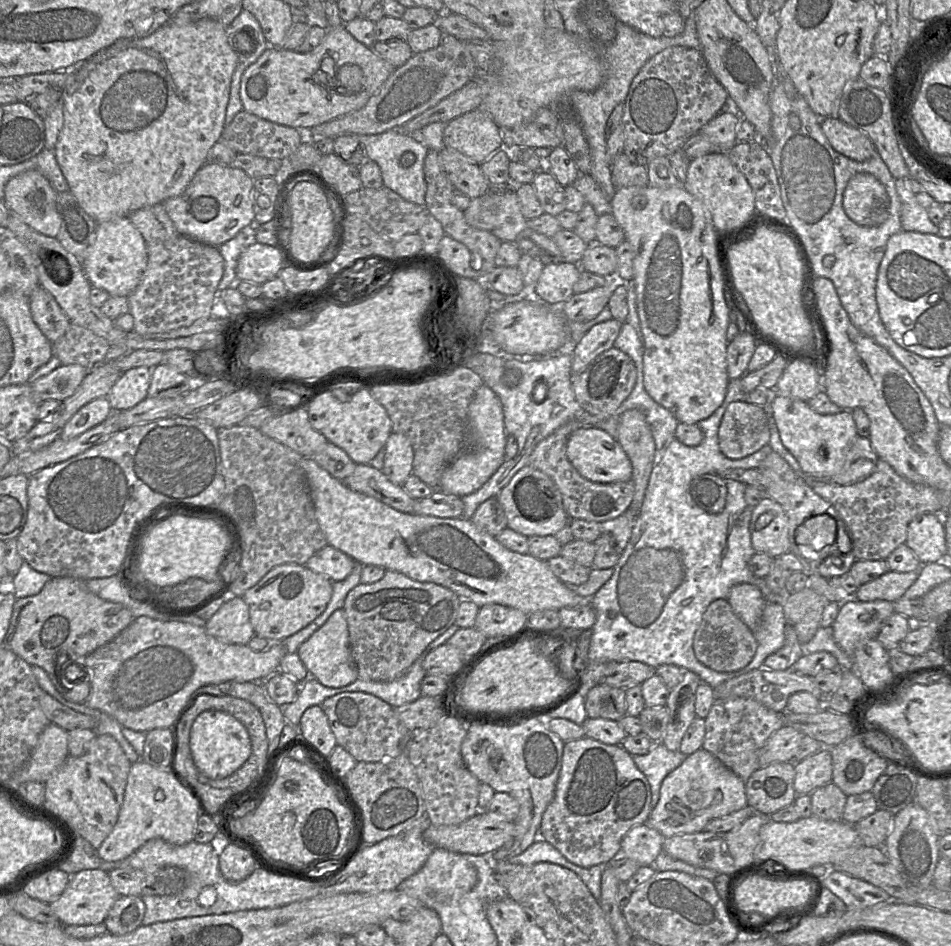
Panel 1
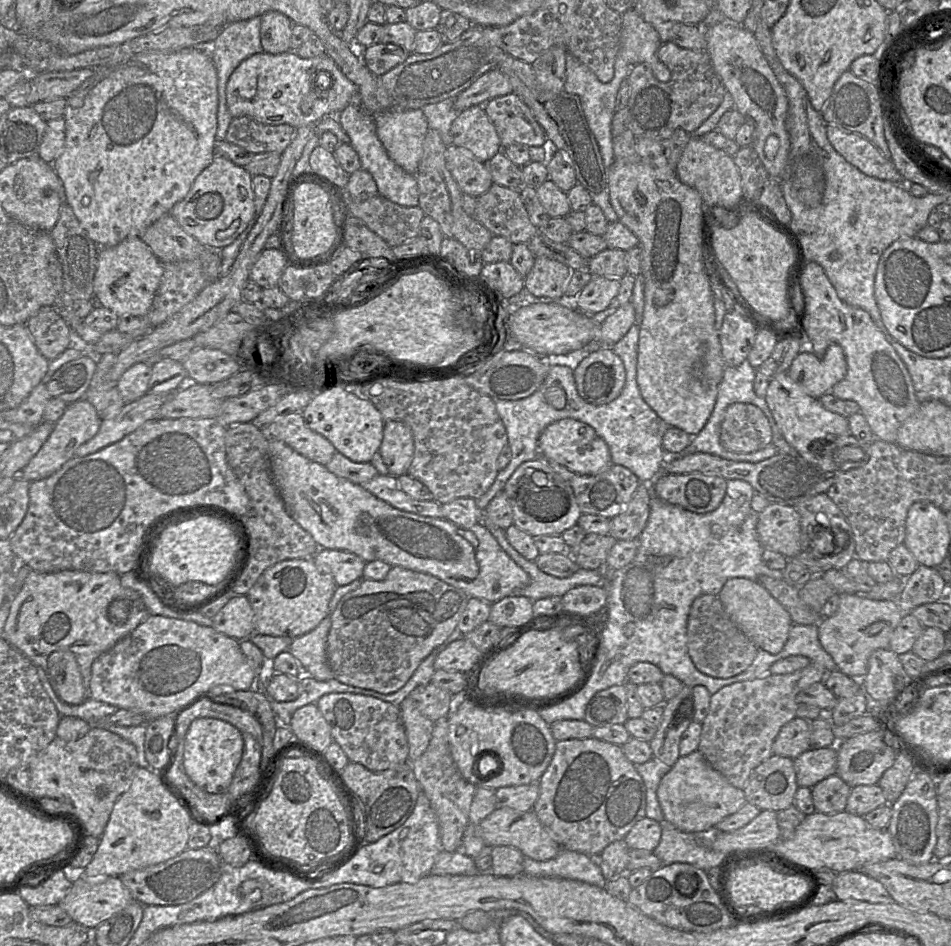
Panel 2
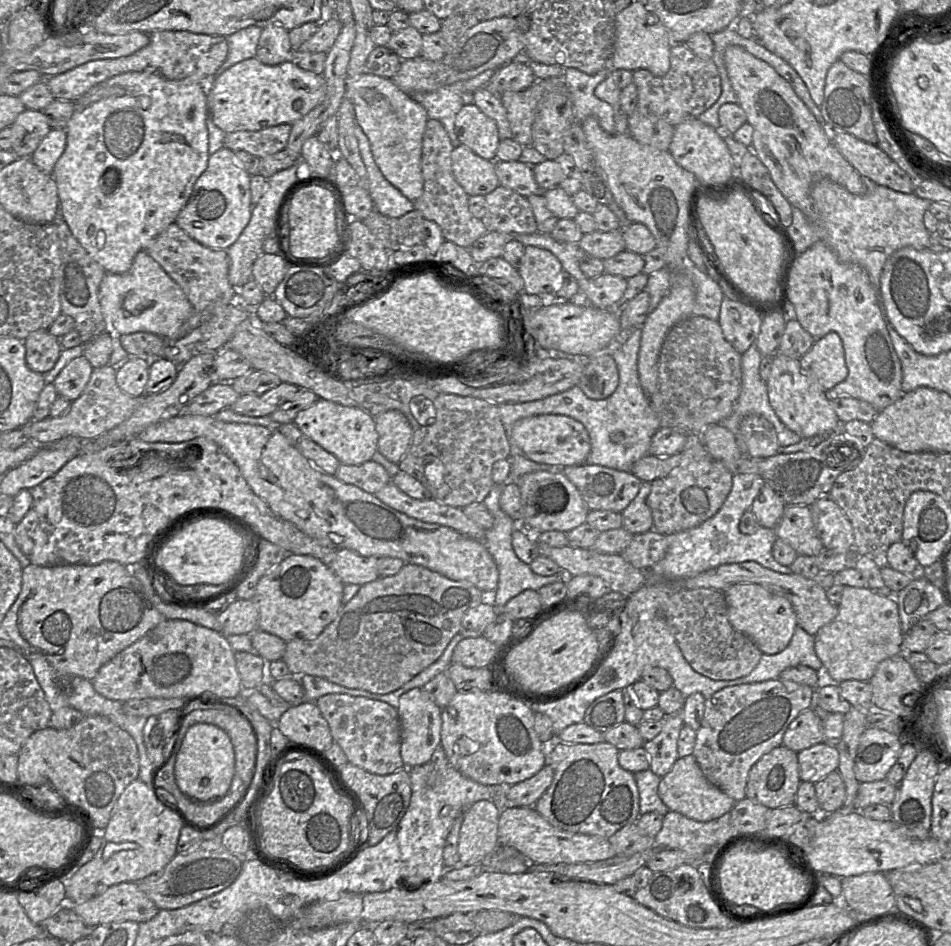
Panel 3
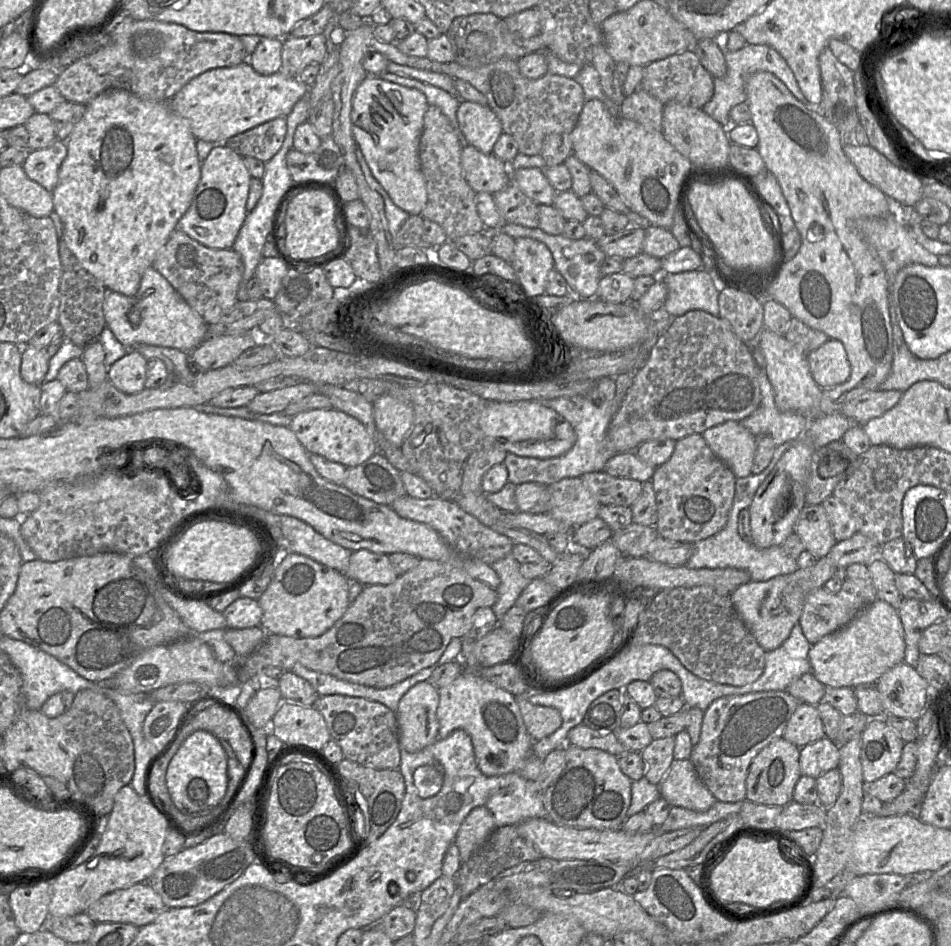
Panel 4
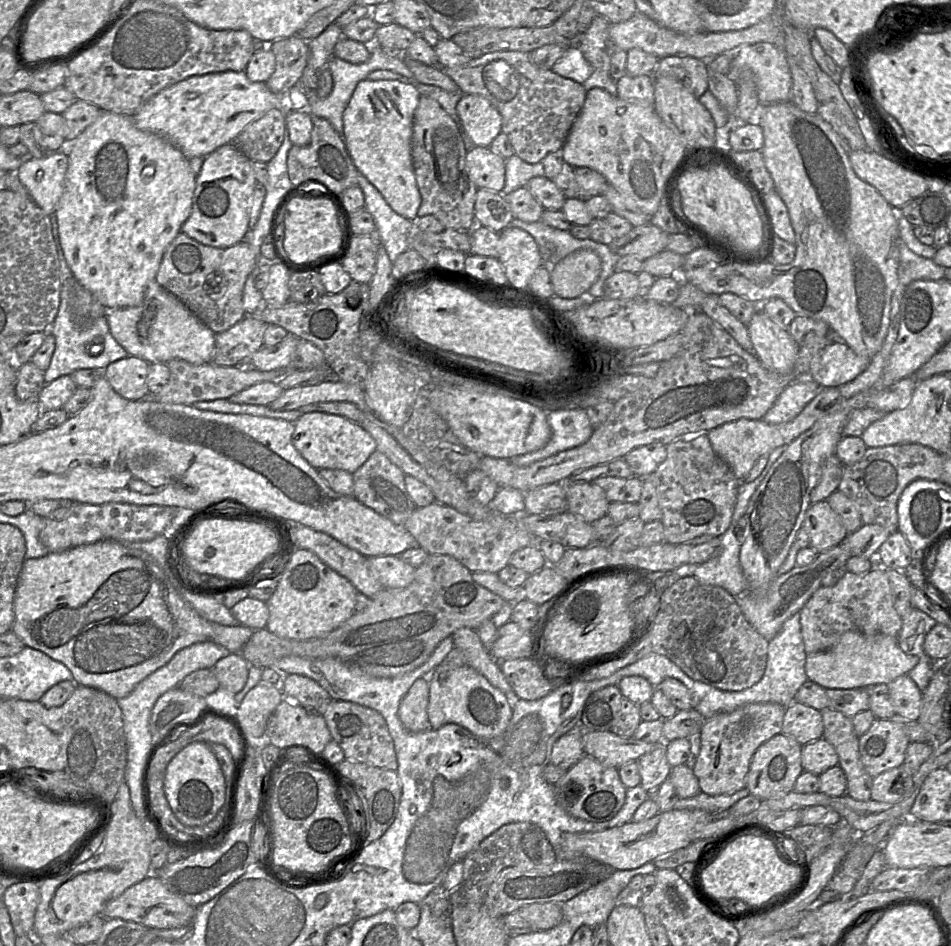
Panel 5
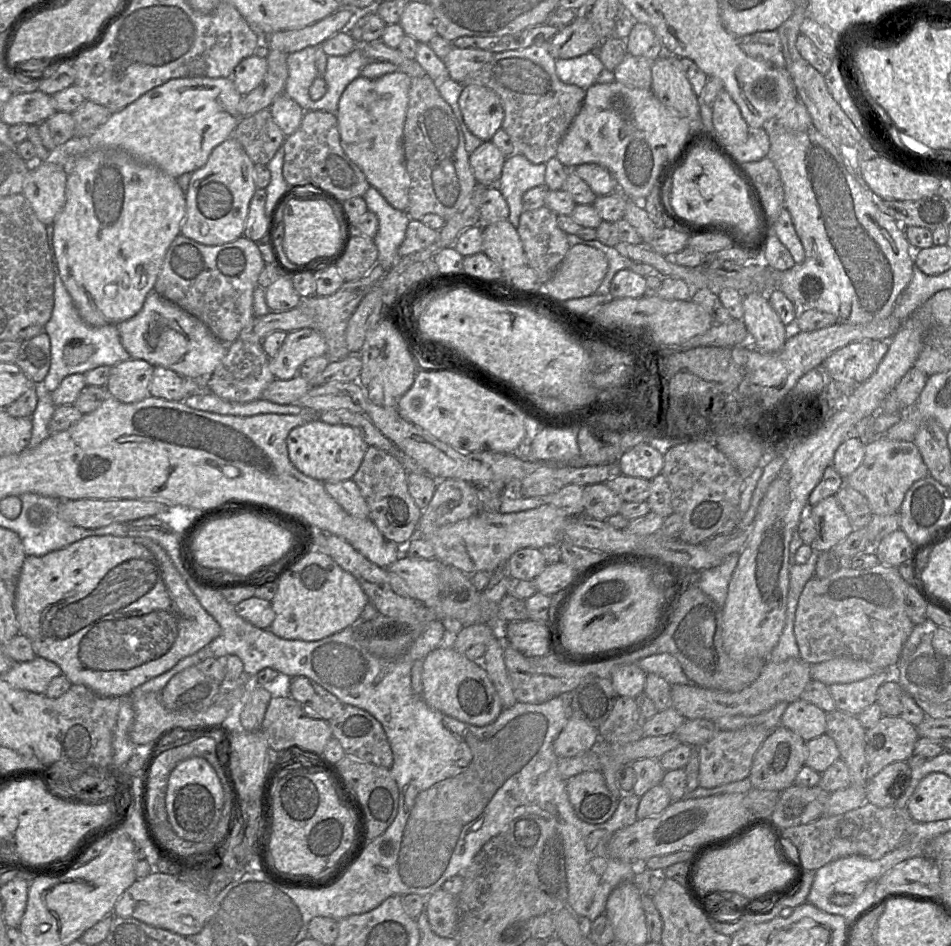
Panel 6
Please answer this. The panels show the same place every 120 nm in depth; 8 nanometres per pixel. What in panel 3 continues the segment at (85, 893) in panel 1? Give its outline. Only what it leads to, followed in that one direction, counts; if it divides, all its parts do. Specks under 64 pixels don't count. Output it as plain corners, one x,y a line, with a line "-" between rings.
137,883
113,885
84,903
70,904
83,923
94,928
112,922
147,922
159,909

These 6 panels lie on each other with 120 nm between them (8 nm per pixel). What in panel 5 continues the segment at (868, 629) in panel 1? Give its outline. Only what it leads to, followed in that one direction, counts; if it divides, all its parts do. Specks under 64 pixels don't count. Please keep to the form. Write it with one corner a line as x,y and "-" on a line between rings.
847,631
831,648
807,655
805,672
807,679
824,689
853,689
873,687
876,684
889,684
896,678
908,674
918,662
916,656
905,654
898,645
897,637
885,634
866,635
859,631

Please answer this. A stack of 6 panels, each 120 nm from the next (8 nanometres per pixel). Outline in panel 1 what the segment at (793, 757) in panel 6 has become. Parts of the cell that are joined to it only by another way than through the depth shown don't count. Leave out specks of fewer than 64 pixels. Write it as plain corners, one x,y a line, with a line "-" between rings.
775,762
759,768
745,782
748,806
771,816
794,804
794,762

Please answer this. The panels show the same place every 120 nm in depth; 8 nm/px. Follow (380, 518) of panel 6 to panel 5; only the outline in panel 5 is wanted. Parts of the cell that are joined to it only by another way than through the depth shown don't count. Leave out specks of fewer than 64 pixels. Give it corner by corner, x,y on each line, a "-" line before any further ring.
375,450
352,475
354,480
353,497
394,524
404,526
417,508
406,490
405,473
379,450

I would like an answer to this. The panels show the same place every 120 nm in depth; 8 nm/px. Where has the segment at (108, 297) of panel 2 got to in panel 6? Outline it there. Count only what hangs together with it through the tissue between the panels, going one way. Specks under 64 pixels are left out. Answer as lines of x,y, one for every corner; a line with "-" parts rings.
151,291
139,313
116,325
130,359
142,359
169,369
185,379
210,377
226,354
227,344
218,340
198,319

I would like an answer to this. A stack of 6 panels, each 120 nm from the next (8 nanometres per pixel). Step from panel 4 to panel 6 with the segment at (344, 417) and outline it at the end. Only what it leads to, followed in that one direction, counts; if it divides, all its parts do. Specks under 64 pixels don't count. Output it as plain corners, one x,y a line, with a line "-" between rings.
319,419
292,429
287,436
286,444
292,464
304,475
321,482
352,479
369,447
353,428
326,424

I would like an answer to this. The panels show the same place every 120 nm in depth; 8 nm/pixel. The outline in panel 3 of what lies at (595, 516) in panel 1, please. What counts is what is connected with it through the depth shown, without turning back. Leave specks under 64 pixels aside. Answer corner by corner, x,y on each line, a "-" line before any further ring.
581,464
562,469
564,475
577,487
589,510
622,512
638,494
642,481
631,472
599,465

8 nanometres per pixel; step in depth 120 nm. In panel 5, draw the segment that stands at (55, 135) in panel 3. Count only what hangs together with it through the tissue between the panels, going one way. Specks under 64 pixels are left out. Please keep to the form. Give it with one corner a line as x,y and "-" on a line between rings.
56,151
44,158
32,158
18,169
21,183
29,197
47,215
55,214
56,206
65,190
69,159
64,151

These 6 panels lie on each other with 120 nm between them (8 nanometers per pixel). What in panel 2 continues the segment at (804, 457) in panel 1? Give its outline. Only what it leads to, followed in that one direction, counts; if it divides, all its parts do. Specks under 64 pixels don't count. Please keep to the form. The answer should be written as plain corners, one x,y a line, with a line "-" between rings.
787,372
771,379
765,400
785,440
799,455
820,452
816,445
823,447
831,436
849,435
849,422
846,417
825,409
819,399
811,396
796,384

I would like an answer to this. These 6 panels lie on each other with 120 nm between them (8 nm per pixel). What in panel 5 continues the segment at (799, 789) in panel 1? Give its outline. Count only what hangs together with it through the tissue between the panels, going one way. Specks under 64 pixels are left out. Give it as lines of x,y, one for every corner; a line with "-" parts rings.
822,737
802,746
801,764
804,771
819,776
838,765
838,755
834,747

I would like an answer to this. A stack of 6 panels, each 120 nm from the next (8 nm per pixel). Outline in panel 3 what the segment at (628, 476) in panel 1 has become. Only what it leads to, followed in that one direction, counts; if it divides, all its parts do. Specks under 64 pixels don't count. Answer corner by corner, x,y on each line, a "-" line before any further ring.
538,415
518,420
510,431
511,445
529,460
552,467
568,467
585,463
591,450
587,429
579,421
565,415

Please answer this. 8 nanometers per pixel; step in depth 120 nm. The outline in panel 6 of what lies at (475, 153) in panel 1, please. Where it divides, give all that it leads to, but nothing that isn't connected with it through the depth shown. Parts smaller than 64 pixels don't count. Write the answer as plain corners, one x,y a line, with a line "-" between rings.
464,85
458,105
467,129
483,142
490,141
501,128
503,106
499,97
489,88

